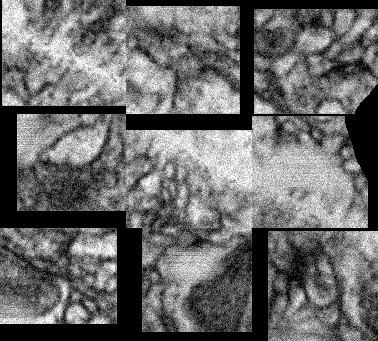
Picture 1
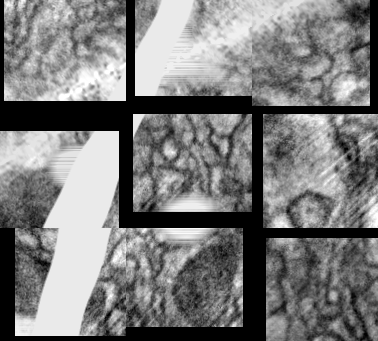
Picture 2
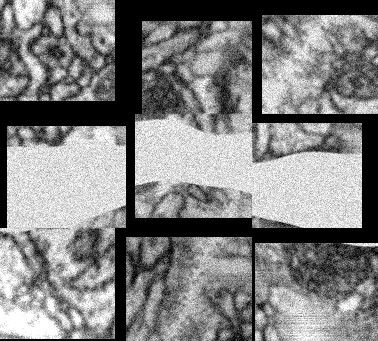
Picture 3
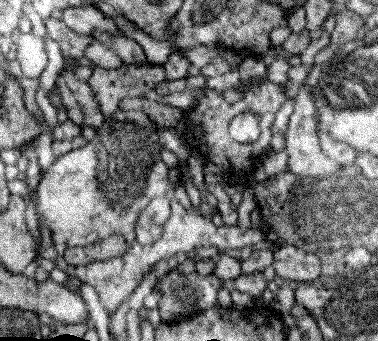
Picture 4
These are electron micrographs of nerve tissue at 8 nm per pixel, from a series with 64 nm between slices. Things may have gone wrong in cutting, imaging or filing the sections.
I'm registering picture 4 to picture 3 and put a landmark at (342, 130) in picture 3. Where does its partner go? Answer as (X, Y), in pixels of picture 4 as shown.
(360, 156)

